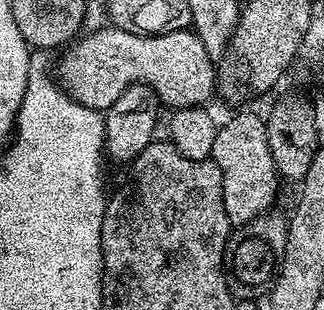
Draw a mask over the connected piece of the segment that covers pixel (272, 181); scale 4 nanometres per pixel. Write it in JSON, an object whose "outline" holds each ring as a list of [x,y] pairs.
{"outline":[[[240,113],[225,125],[223,122],[216,130],[211,160],[222,171],[224,206],[233,226],[239,227],[261,217],[275,206],[272,204],[282,186],[282,178],[274,165],[274,155],[270,155],[268,130],[261,118],[259,121],[252,113]]]}

